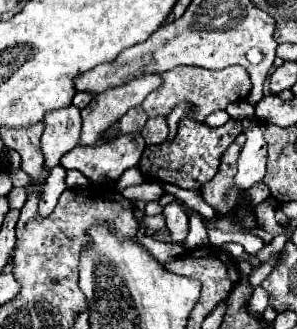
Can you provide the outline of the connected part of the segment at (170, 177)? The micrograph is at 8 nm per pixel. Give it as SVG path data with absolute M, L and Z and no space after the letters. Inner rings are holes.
M180 119L178 125L178 135L172 141L172 145L148 145L144 149L144 155L138 163L144 175L154 175L156 179L162 179L166 183L174 183L182 189L194 189L200 191L206 181L214 177L220 165L222 153L234 143L234 139L242 133L240 121L230 119L226 125L212 129L206 123L190 121L190 119ZM152 157L152 159L150 159Z

